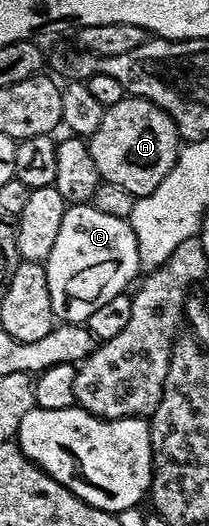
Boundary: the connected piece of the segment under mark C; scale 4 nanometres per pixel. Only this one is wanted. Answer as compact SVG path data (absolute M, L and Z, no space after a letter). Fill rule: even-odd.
M91 203L66 208L55 247L51 247L51 255L43 264L47 271L47 288L51 291L53 316L61 323L88 322L89 316L103 307L103 303L126 292L143 269L139 243L128 220L106 215Z

